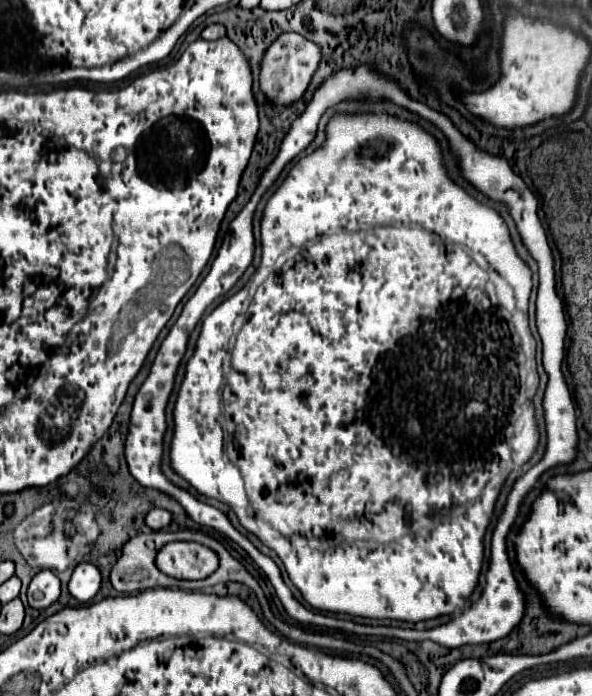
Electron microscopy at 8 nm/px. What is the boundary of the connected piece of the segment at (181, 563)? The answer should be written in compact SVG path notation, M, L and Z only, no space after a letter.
M176 541L158 551L156 567L176 579L206 579L216 571L218 555L200 543Z

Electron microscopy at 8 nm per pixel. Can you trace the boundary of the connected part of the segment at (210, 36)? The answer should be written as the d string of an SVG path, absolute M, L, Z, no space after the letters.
M208 25L208 27L200 33L200 37L206 39L206 41L216 41L216 39L222 39L224 35L226 35L226 29L224 29L222 25Z

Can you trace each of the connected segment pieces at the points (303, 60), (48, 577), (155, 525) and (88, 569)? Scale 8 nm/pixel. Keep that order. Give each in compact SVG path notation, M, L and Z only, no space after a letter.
M282 33L266 51L262 59L260 71L260 89L268 95L270 101L280 105L290 105L292 101L300 99L310 85L310 79L320 63L320 47L298 33Z
M44 569L34 575L28 587L28 605L32 609L46 609L60 597L60 579Z
M152 509L144 519L144 523L150 529L164 529L166 525L170 525L170 521L172 521L172 515L166 509Z
M80 563L68 581L68 593L80 603L86 603L100 591L100 581L100 571L92 563Z

